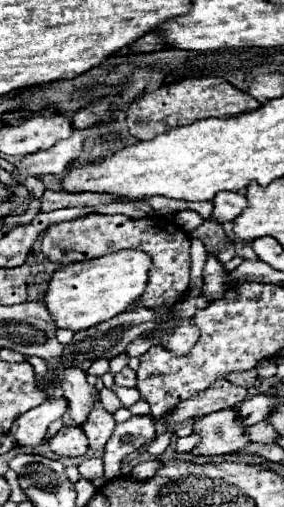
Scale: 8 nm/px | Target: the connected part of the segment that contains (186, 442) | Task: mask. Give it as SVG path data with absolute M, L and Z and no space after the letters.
M191 433L187 437L179 437L177 445L175 445L175 451L191 451L195 447L195 441L199 441L199 435L197 433Z

